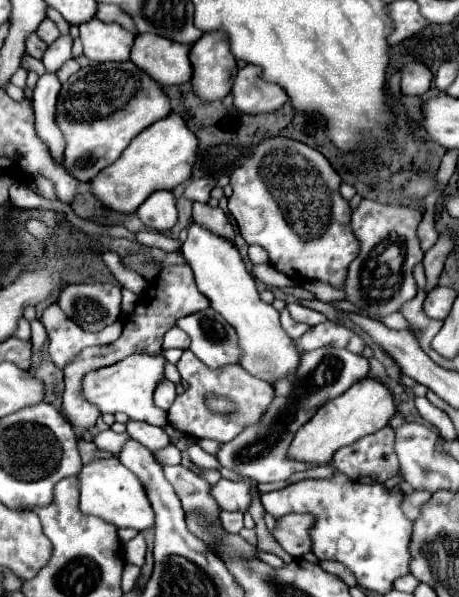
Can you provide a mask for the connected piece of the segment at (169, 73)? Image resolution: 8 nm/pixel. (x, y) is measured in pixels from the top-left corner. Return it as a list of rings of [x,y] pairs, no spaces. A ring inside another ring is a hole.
[[[137,34],[131,50],[131,62],[137,68],[143,68],[143,72],[149,72],[149,76],[161,86],[189,82],[193,72],[189,46],[175,44],[155,34]]]

